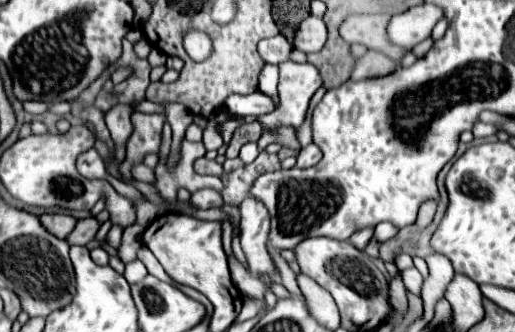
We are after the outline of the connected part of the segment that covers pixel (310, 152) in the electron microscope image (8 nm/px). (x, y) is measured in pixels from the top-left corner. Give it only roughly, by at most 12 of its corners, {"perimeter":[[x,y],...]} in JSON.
{"perimeter":[[312,145],[300,149],[296,167],[312,167],[322,151]]}

